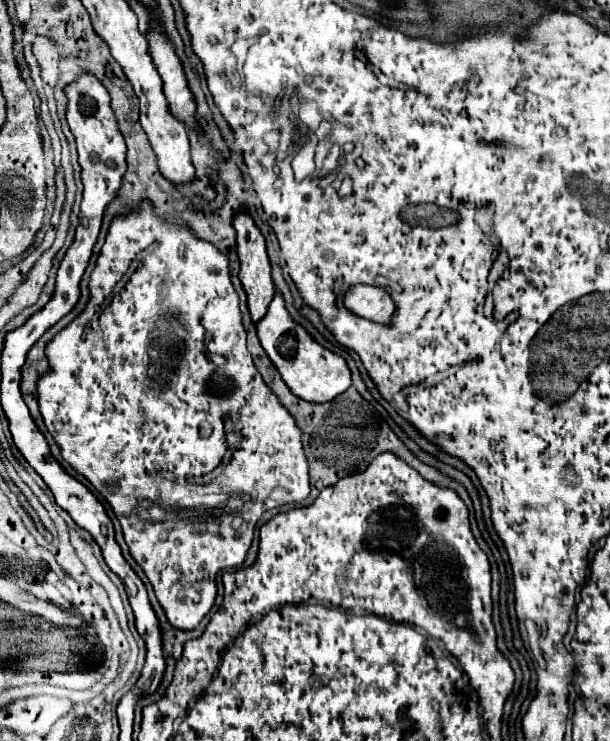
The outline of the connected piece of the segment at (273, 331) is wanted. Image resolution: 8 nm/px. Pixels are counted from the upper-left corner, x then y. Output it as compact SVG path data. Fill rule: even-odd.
M275 291L275 297L263 315L263 319L257 323L257 335L261 341L261 347L277 367L277 371L283 375L283 381L289 385L289 389L313 403L325 403L341 395L351 385L351 371L347 367L347 361L319 345L303 325L299 325L287 311L281 291Z

